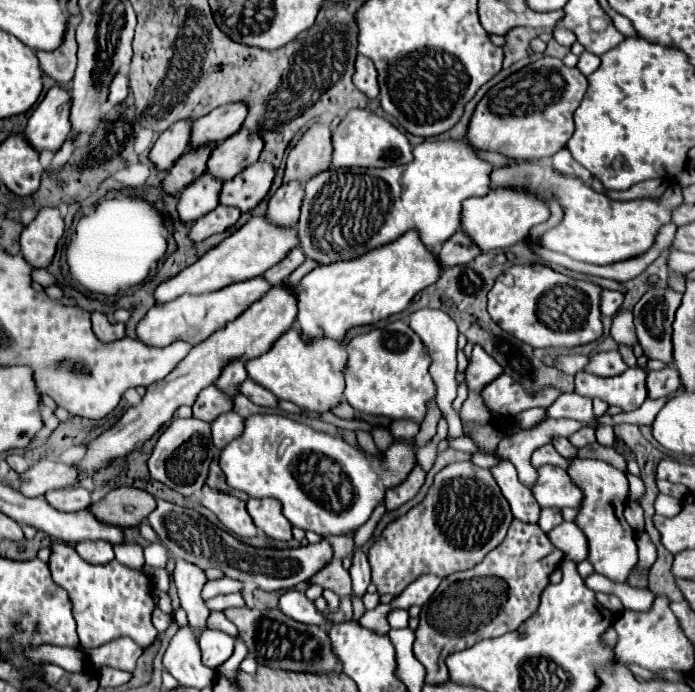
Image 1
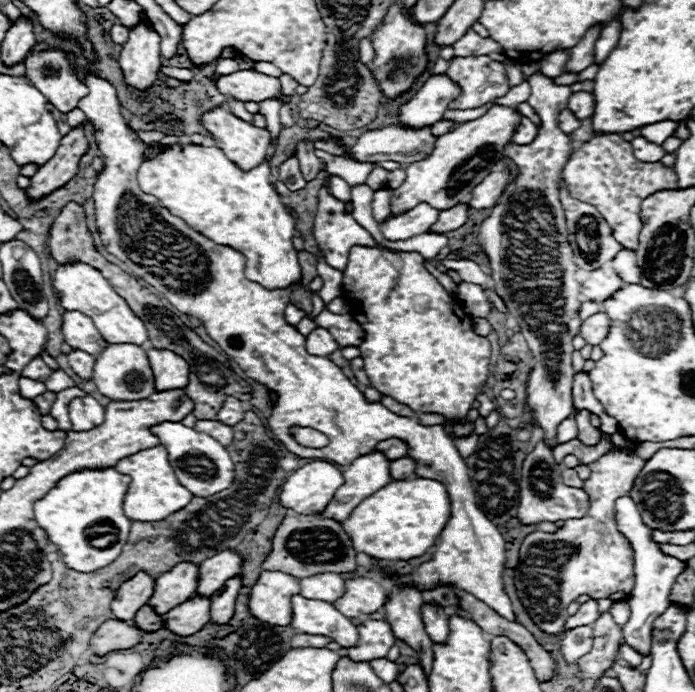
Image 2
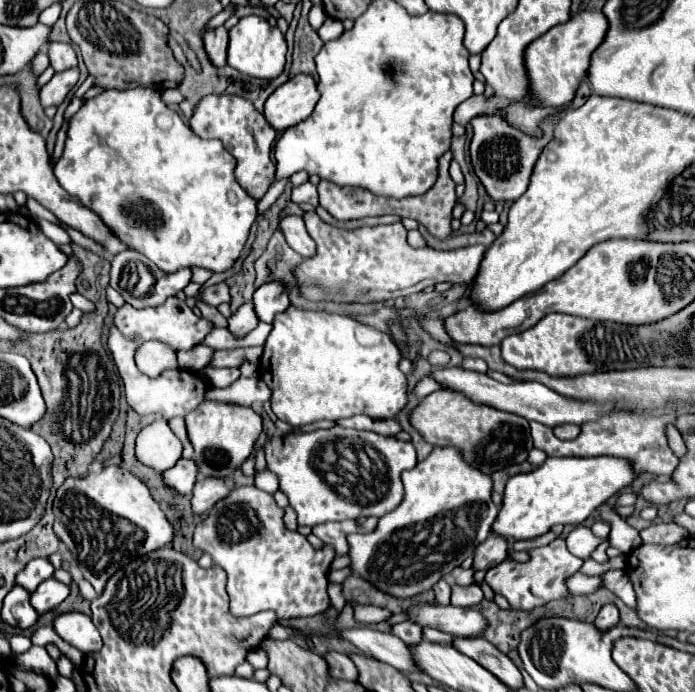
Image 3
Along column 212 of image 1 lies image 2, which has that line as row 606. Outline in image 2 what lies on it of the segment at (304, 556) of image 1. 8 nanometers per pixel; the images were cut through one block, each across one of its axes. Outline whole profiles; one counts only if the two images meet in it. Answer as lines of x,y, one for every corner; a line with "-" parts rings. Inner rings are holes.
616,432
610,440
620,446
606,452
590,464
590,478
584,480
584,490
592,498
592,506
584,518
566,520
556,532
532,532
520,546
520,562
514,570
514,584
518,598
528,610
530,618
540,630
558,634
564,628
568,614
564,610
580,594
592,598
610,598
614,602
628,598
634,588
634,556
632,546
616,528
614,502
632,490
636,474
640,474
644,460
638,458
636,448
630,448

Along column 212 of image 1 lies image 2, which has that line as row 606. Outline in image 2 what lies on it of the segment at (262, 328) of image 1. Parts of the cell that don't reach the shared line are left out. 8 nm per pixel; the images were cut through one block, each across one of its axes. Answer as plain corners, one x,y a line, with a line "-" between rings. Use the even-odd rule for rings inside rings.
350,578
346,580
346,592
336,602
332,602
346,618
358,618
372,614
386,604
384,588
370,578

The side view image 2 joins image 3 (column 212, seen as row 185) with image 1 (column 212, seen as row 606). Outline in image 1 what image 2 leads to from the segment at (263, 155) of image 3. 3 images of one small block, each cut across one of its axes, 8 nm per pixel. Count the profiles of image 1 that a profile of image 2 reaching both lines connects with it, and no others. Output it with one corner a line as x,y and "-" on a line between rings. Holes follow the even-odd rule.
204,486
204,498
202,504
212,510
224,528
228,528
230,534
236,538
252,538
258,534
258,528
252,524
252,518
248,516
244,502
222,492
212,492
212,488

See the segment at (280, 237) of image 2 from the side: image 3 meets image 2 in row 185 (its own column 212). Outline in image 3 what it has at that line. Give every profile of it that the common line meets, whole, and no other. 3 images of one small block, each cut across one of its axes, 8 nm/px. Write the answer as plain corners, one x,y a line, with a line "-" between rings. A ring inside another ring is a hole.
156,88
104,90
100,96
86,100
70,120
66,146
54,166
54,174
70,196
80,198
124,244
144,254
165,273
188,266
224,272
240,256
258,214
258,200
236,182
234,158
224,150
220,140
196,136
178,112
164,104

